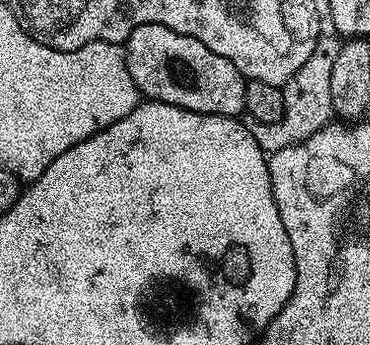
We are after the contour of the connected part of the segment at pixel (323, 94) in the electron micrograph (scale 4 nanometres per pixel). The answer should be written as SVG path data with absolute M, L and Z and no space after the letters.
M323 34L318 38L311 56L307 58L299 72L287 82L283 88L286 99L286 110L277 122L263 123L248 113L242 113L239 121L256 138L262 151L273 153L291 144L301 143L311 135L328 125L334 119L333 105L331 104L331 77L335 56L338 55L340 39L333 34Z

